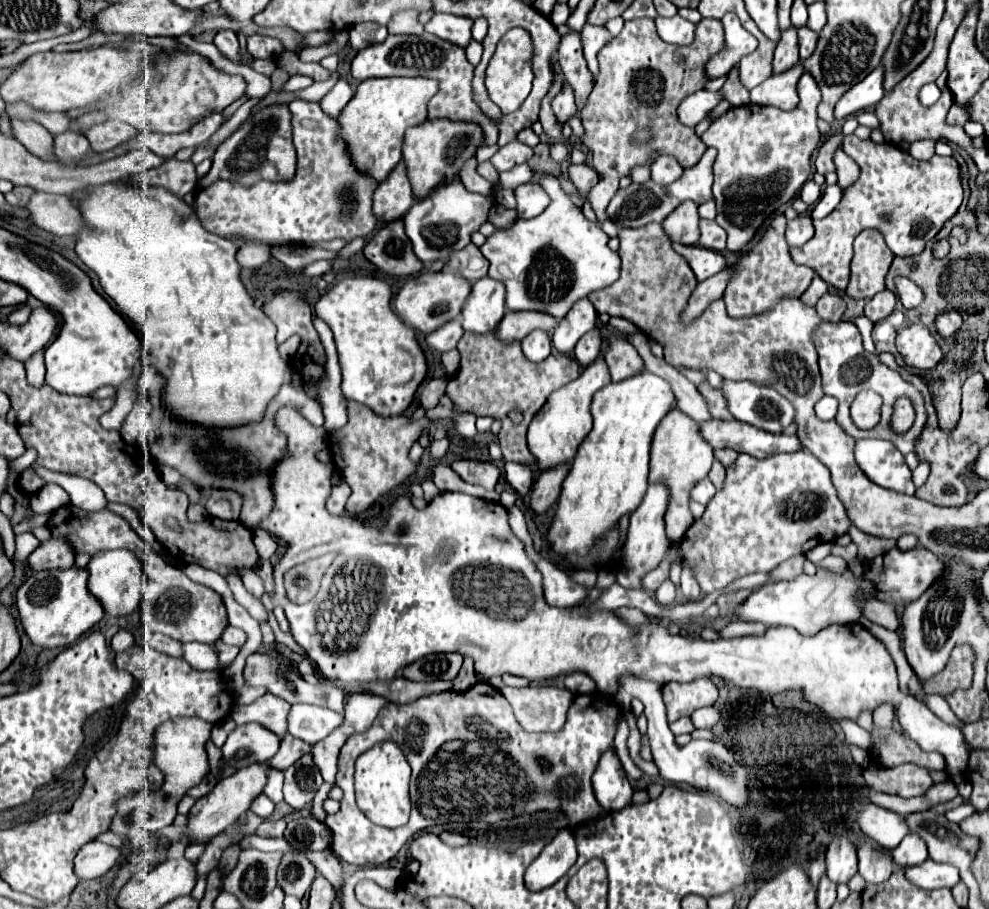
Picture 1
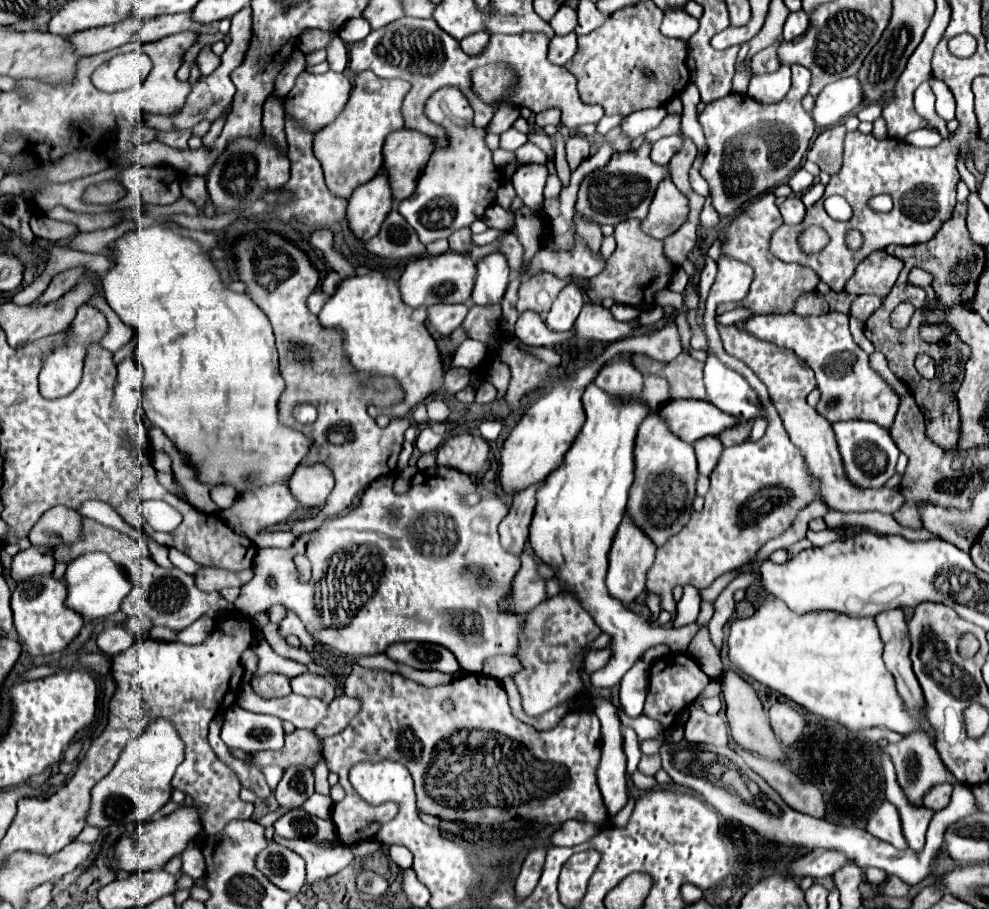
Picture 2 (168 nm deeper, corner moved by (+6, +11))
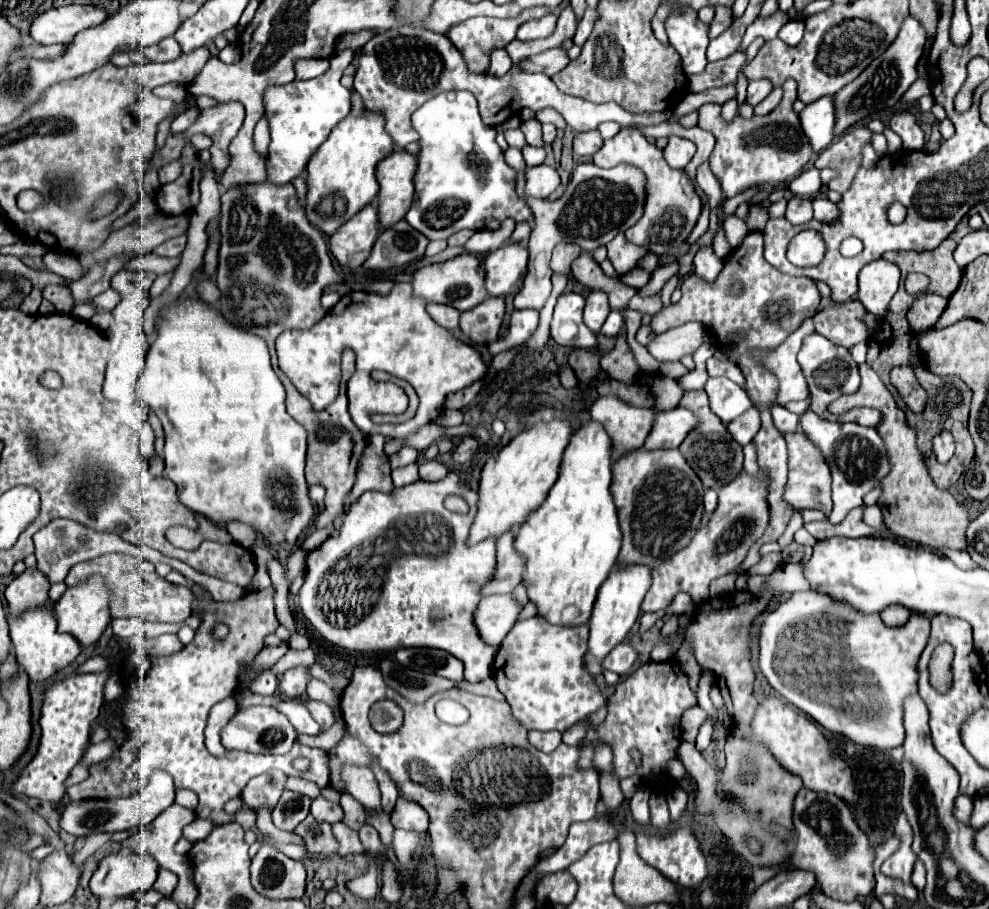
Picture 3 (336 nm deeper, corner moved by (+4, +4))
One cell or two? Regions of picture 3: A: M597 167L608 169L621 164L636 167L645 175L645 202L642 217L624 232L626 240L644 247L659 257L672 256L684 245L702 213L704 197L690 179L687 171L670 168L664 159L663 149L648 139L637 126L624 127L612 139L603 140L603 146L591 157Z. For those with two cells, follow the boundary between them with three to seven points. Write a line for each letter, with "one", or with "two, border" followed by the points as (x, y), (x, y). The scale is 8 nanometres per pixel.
A: one

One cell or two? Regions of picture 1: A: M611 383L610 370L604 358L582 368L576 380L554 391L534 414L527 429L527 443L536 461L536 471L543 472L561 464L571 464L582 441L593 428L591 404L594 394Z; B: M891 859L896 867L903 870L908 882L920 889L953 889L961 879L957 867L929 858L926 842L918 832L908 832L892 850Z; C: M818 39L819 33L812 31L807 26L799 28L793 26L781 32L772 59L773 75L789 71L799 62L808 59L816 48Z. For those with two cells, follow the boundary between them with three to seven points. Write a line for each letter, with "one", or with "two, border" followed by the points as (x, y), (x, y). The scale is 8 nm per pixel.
A: one
B: two, border (928, 858), (916, 864), (898, 866)
C: two, border (797, 28), (796, 47), (800, 61)

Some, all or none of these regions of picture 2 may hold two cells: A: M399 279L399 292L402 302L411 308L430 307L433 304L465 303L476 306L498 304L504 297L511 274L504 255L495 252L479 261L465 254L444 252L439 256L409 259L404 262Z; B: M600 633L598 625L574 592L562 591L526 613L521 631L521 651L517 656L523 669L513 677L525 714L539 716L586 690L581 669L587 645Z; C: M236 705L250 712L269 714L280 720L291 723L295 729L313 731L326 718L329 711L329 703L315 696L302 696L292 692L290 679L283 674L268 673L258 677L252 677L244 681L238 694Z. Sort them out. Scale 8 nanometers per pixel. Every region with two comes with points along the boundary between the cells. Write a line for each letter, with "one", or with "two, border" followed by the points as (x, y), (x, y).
A: two, border (477, 261), (473, 288), (469, 295), (468, 303)
B: one
C: two, border (249, 680), (253, 690), (263, 699), (279, 697), (292, 692)

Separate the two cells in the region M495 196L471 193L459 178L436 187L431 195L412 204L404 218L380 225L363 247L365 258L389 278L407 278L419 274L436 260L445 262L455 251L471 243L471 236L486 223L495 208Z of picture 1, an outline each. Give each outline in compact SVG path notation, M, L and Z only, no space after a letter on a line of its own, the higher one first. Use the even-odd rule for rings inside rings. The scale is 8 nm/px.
M457 177L436 187L431 195L412 204L412 208L401 220L406 235L412 242L414 254L427 265L436 260L445 262L452 253L468 246L472 234L479 232L495 205L497 201L494 195L471 193Z
M401 219L380 225L363 247L365 258L389 278L407 278L426 269L414 254Z

